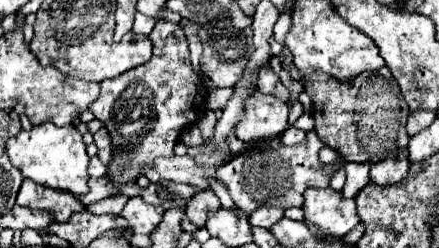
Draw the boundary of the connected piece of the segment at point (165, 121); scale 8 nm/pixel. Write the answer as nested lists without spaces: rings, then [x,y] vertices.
[[[157,21],[155,29],[151,31],[151,41],[153,41],[153,57],[131,69],[125,71],[113,79],[105,79],[101,83],[101,93],[97,101],[89,105],[91,113],[105,123],[105,127],[111,133],[113,139],[113,163],[107,167],[109,179],[115,183],[123,183],[129,179],[137,179],[137,167],[141,163],[149,163],[149,159],[155,157],[173,157],[173,147],[179,141],[179,135],[183,129],[191,127],[203,113],[205,113],[205,101],[207,101],[207,89],[201,87],[201,77],[191,71],[191,61],[189,61],[189,49],[187,49],[187,39],[177,23],[169,21]]]

